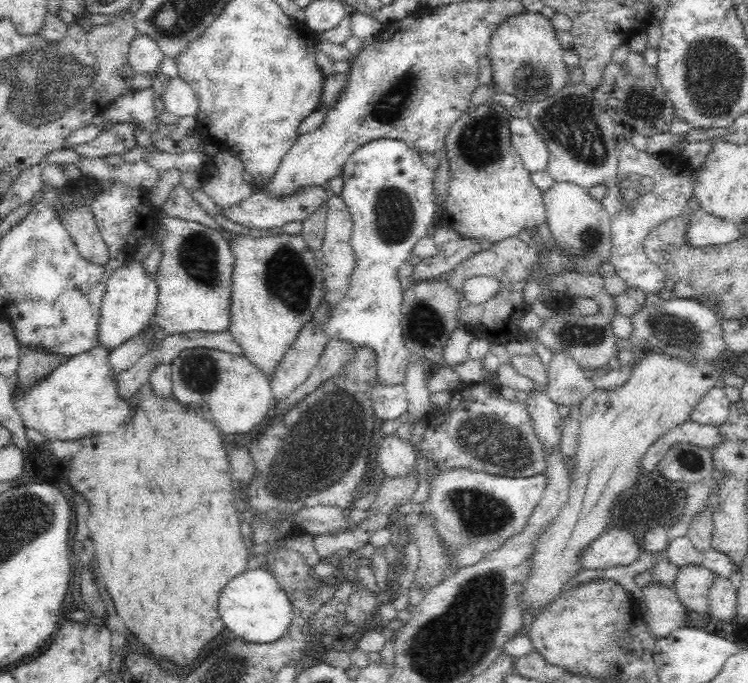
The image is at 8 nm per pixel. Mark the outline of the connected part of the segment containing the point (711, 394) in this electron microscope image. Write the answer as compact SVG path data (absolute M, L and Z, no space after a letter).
M723 388L708 390L699 404L693 409L689 419L703 425L718 426L729 418L731 401L725 396Z

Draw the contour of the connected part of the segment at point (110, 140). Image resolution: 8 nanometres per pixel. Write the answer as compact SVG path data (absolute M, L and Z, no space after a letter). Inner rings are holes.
M120 122L107 131L103 130L102 136L96 140L67 147L82 158L102 158L108 154L124 154L135 146L134 124Z

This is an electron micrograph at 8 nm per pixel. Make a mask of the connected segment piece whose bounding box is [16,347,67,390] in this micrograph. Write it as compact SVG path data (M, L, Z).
M23 347L19 358L17 390L38 383L44 375L50 374L60 364L67 362L67 357L56 355L40 347Z

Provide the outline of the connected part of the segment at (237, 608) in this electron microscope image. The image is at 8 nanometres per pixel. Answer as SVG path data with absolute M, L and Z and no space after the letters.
M264 566L248 569L228 580L220 594L216 608L224 626L248 642L267 644L278 640L286 632L292 619L292 605L286 591Z

